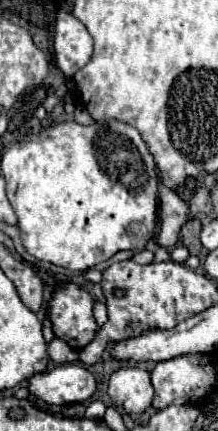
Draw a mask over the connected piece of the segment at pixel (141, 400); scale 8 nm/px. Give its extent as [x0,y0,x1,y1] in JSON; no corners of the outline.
[109,368,153,414]

